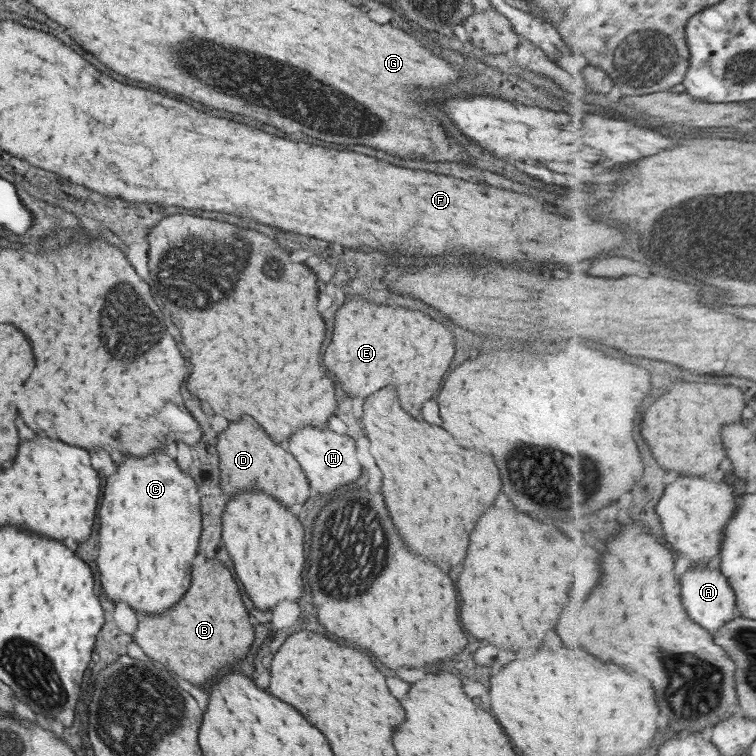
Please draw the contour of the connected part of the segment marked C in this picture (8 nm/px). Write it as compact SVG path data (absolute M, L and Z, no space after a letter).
M155 450L144 458L126 458L106 482L98 518L99 555L96 562L106 596L113 603L119 600L132 610L147 614L166 612L178 604L190 586L192 560L199 552L202 534L201 496L191 475L180 471L178 463L163 450Z

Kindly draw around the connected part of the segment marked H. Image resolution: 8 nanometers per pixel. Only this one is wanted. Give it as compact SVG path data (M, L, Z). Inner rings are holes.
M300 428L292 434L288 442L290 454L300 462L304 474L308 479L309 489L312 496L330 498L338 490L342 490L346 484L356 482L360 478L360 462L356 458L356 442L348 436L338 436L330 430L320 428Z

